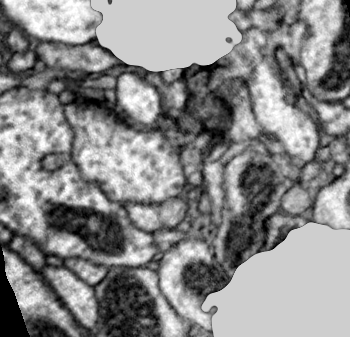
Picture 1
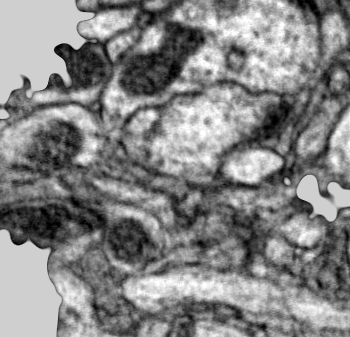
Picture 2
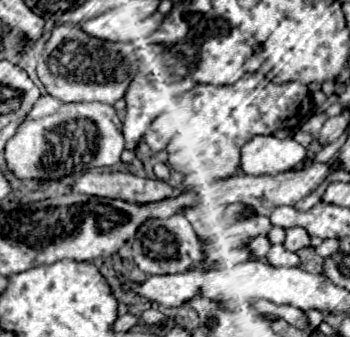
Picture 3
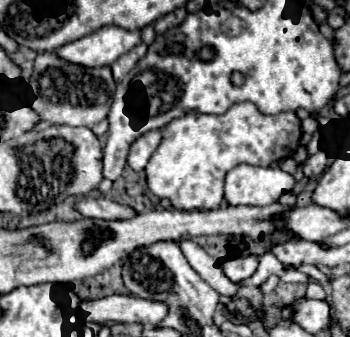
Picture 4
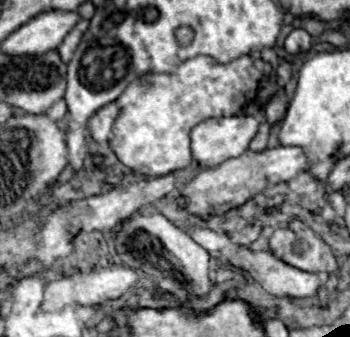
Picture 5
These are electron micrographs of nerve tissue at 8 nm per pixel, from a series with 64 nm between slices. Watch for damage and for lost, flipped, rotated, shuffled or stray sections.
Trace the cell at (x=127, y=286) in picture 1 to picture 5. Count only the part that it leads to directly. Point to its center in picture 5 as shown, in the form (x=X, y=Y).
(x=34, y=83)

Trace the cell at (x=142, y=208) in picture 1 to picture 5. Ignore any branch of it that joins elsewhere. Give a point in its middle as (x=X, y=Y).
(x=99, y=124)

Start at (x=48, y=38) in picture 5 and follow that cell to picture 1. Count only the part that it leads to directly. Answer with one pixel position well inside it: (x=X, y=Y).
(x=78, y=295)

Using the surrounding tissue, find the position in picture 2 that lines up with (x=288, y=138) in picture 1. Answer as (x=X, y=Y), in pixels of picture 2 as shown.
(x=153, y=283)

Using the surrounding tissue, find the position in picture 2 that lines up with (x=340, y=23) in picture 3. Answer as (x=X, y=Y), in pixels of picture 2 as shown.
(x=317, y=32)

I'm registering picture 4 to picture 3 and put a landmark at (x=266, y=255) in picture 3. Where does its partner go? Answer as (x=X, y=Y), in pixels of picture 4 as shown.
(x=255, y=285)

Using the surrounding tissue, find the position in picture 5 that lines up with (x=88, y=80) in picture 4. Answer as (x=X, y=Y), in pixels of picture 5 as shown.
(x=38, y=66)

